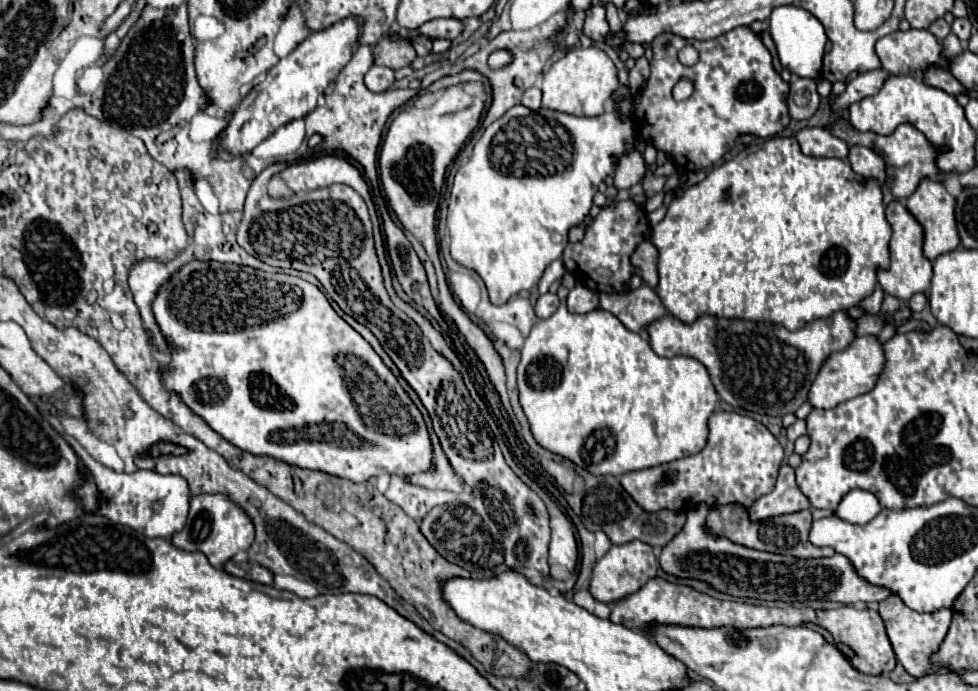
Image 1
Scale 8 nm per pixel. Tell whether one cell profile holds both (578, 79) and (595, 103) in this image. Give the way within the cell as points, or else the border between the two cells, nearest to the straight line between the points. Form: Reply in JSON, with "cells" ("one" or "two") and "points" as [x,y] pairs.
{"cells":"one","points":[[591,98]]}

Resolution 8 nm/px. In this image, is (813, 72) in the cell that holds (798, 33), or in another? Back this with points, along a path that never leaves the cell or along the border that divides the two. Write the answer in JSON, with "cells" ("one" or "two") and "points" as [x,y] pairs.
{"cells":"one","points":[[806,51]]}

